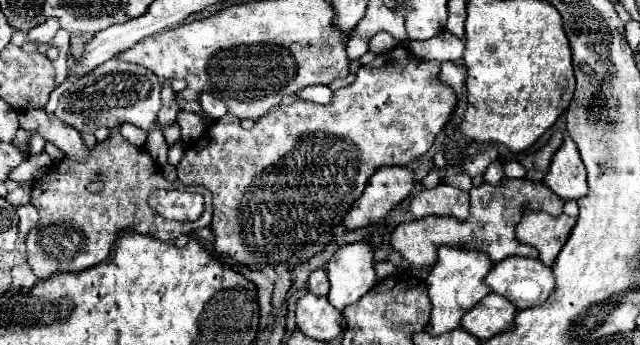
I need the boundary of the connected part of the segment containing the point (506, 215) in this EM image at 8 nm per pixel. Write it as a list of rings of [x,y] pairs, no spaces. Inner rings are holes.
[[[502,178],[500,186],[484,184],[480,188],[472,188],[470,195],[470,215],[464,222],[456,222],[450,216],[428,216],[424,220],[412,220],[400,224],[392,234],[392,248],[400,252],[414,266],[434,266],[436,252],[440,246],[458,246],[470,250],[484,250],[490,254],[492,262],[500,262],[508,256],[528,256],[538,258],[538,250],[532,246],[522,246],[516,240],[516,224],[522,218],[522,210],[548,210],[552,216],[562,214],[564,200],[558,198],[552,190],[548,190],[542,182],[532,182],[528,178]]]

